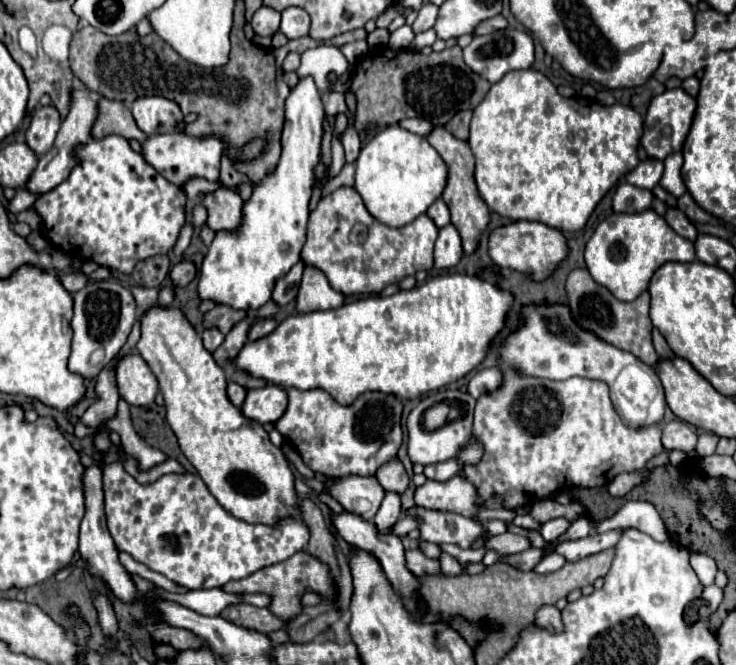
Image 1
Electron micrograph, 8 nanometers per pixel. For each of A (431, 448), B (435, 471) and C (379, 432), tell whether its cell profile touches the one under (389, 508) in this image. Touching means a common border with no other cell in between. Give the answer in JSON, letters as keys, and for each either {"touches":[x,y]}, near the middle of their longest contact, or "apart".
{"A":"apart","B":"apart","C":"apart"}

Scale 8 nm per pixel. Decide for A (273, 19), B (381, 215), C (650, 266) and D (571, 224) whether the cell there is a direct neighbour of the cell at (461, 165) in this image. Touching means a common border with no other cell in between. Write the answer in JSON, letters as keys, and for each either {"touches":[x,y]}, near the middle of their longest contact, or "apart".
{"A":"apart","B":{"touches":[443,161]},"C":"apart","D":{"touches":[474,178]}}

